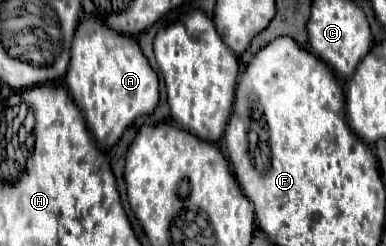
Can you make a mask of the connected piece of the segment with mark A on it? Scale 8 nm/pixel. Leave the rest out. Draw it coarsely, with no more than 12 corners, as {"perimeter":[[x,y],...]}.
{"perimeter":[[77,27],[65,85],[103,151],[159,101],[139,43]]}

